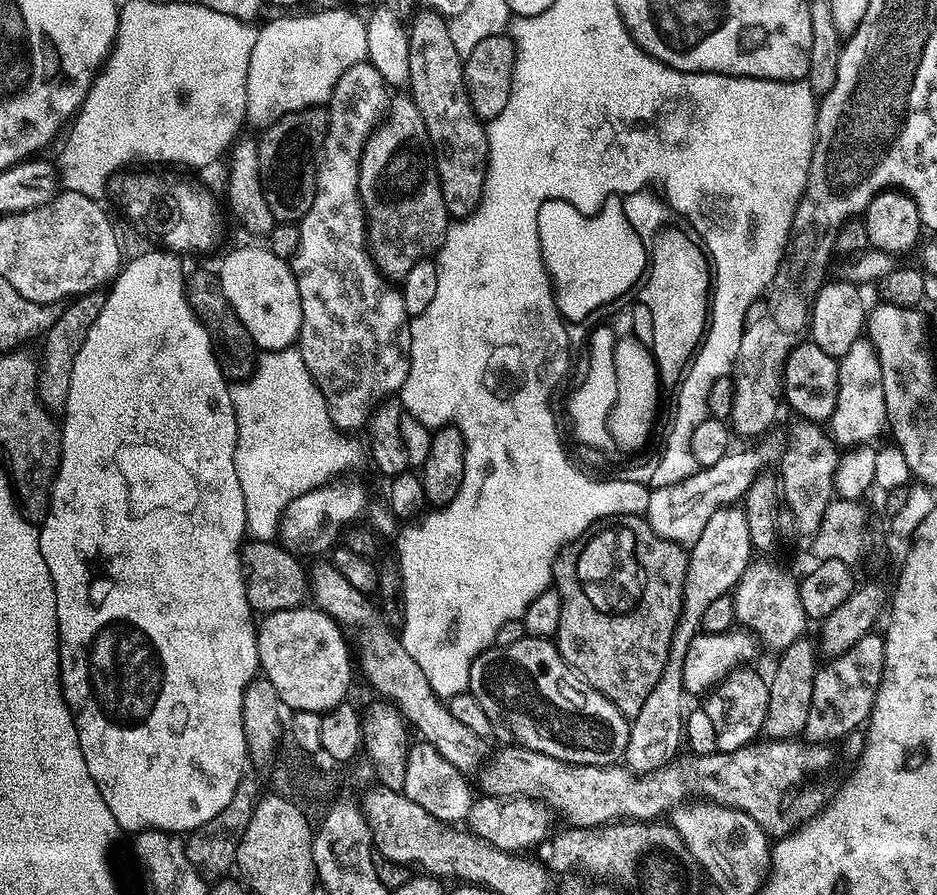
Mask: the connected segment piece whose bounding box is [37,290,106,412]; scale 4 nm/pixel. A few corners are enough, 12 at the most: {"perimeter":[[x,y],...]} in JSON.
{"perimeter":[[101,291],[73,299],[45,334],[37,388],[63,411],[74,360],[105,308]]}

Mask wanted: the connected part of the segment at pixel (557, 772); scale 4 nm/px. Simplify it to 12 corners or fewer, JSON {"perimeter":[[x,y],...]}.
{"perimeter":[[504,746],[486,796],[535,800],[573,828],[652,822],[681,803],[677,766],[635,774]]}

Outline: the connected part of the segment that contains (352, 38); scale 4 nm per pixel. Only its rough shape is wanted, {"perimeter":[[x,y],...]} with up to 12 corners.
{"perimeter":[[348,8],[259,25],[247,123],[329,103],[367,61]]}

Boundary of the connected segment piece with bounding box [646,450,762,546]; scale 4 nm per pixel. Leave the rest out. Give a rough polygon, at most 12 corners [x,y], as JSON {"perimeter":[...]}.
{"perimeter":[[729,451],[648,496],[654,534],[698,542],[720,508],[743,501],[761,469]]}

